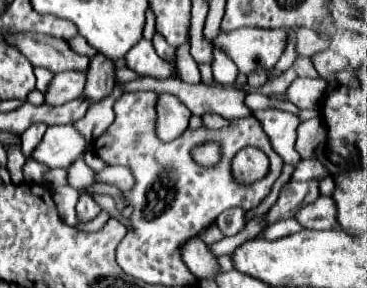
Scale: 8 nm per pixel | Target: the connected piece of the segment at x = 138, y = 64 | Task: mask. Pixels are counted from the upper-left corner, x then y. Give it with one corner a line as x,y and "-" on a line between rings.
141,39
137,45
133,45
125,55
125,59
127,59
127,67
143,75
157,79
167,79
171,75
171,67
157,55
153,43
147,39

